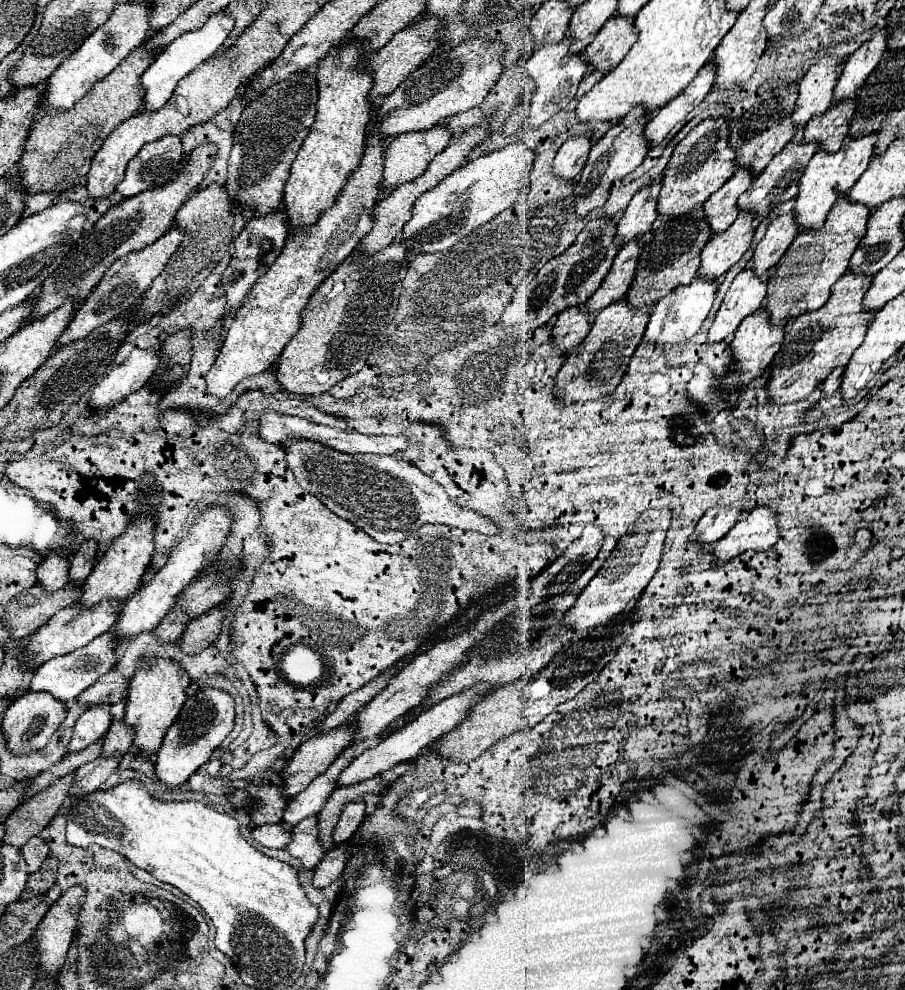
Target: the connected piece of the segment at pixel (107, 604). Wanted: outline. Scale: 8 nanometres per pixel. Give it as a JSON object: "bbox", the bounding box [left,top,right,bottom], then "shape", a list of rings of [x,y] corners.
{"bbox":[24,600,122,670],"shape":[[[102,600],[100,604],[94,604],[94,606],[80,606],[80,604],[66,606],[56,616],[52,616],[40,630],[36,630],[32,634],[32,638],[28,640],[28,646],[26,646],[26,654],[24,654],[24,658],[26,658],[24,668],[34,670],[54,656],[62,656],[62,654],[68,654],[76,648],[90,644],[96,636],[104,634],[106,630],[110,630],[116,624],[120,606],[122,606],[122,600]]]}

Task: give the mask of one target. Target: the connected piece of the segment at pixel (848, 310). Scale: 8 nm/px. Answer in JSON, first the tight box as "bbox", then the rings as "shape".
{"bbox":[768,270,874,406],"shape":[[[848,270],[832,286],[832,294],[820,310],[806,312],[794,322],[790,322],[784,344],[768,368],[770,406],[782,406],[806,398],[826,380],[826,376],[834,368],[848,364],[856,346],[862,344],[864,334],[874,320],[874,312],[866,310],[862,304],[864,294],[872,284],[872,278],[874,276],[870,274],[856,274]]]}

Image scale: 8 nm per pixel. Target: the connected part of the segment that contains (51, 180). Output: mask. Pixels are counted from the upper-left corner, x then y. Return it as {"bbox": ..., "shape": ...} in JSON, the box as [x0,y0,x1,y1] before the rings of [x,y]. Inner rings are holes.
{"bbox":[18,44,154,202],"shape":[[[142,44],[140,48],[132,50],[124,62],[116,66],[112,74],[102,78],[102,82],[96,82],[88,94],[74,104],[72,110],[56,110],[48,114],[40,114],[30,130],[30,136],[26,140],[26,150],[22,160],[18,162],[18,170],[22,174],[22,184],[28,194],[44,192],[44,190],[56,190],[60,192],[60,198],[54,202],[60,202],[64,198],[84,202],[86,186],[84,178],[90,168],[90,160],[94,158],[96,150],[100,150],[104,138],[126,118],[136,114],[142,106],[138,98],[144,96],[144,90],[140,86],[140,76],[144,70],[154,62],[152,52]]]}

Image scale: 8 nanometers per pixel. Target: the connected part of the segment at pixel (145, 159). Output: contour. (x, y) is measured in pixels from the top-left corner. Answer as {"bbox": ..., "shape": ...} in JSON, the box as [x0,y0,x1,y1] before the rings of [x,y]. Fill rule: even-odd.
{"bbox":[116,136,182,198],"shape":[[[164,136],[152,144],[146,144],[136,158],[130,160],[124,180],[116,186],[116,192],[124,198],[136,196],[144,190],[164,186],[178,174],[182,160],[182,142],[178,136]]]}

